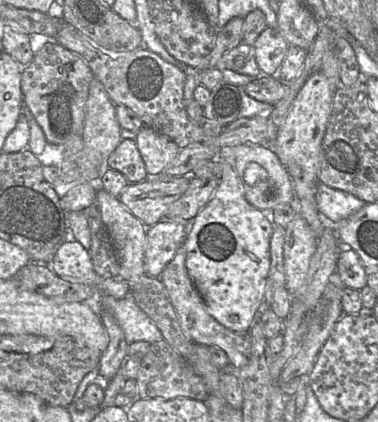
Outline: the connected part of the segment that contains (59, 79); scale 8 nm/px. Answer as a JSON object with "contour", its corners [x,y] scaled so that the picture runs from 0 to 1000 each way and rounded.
{"contour":[[[143,95],[122,100],[90,128],[85,145],[58,161],[56,213],[61,246],[82,263],[111,303],[127,341],[169,346],[193,325],[214,318],[228,273],[235,204],[246,182],[235,156],[209,128],[180,118]]]}

